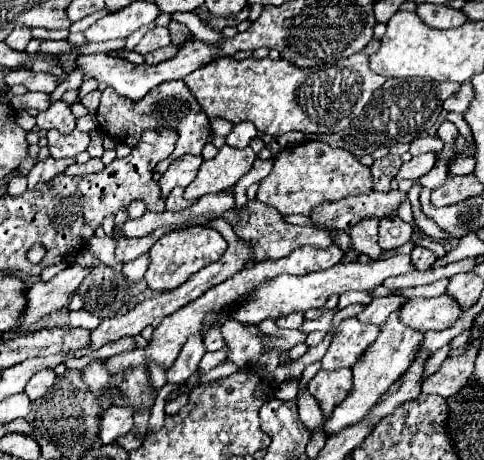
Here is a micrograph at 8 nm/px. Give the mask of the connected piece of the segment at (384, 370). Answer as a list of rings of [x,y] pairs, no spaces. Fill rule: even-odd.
[[[400,308],[396,312],[392,312],[388,316],[386,324],[382,326],[378,338],[374,340],[374,344],[370,344],[366,348],[362,360],[352,368],[354,370],[354,390],[348,394],[348,398],[342,404],[338,404],[338,408],[328,418],[326,434],[332,436],[332,432],[338,432],[340,428],[344,428],[348,424],[356,424],[356,420],[362,420],[368,414],[368,408],[372,408],[372,404],[376,404],[376,400],[390,388],[392,380],[396,380],[396,376],[404,374],[404,368],[408,368],[408,364],[412,364],[422,340],[424,340],[422,332],[408,328],[400,322]]]

